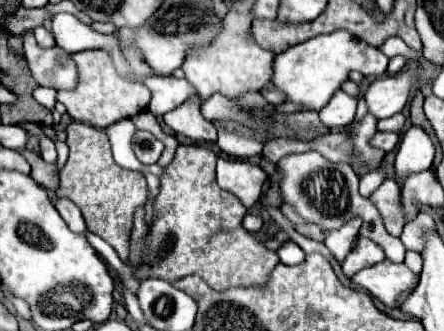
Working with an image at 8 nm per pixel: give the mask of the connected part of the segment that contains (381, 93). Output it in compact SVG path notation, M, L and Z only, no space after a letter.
M413 61L397 75L383 75L375 79L365 91L369 113L377 115L377 119L385 119L399 113L405 107L413 85L417 85L421 77L423 69L417 65L417 61Z

